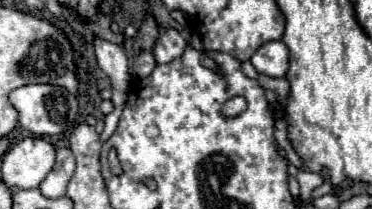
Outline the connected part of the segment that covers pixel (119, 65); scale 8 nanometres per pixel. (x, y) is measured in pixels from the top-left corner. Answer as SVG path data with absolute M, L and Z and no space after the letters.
M96 40L94 48L96 48L96 58L98 58L100 68L108 74L108 78L112 82L114 110L112 110L112 114L108 114L104 118L104 132L100 134L100 140L106 142L114 134L118 118L120 118L124 106L126 106L132 78L128 74L128 60L126 60L126 54L124 54L122 46L116 46L116 44L106 42L106 40Z

